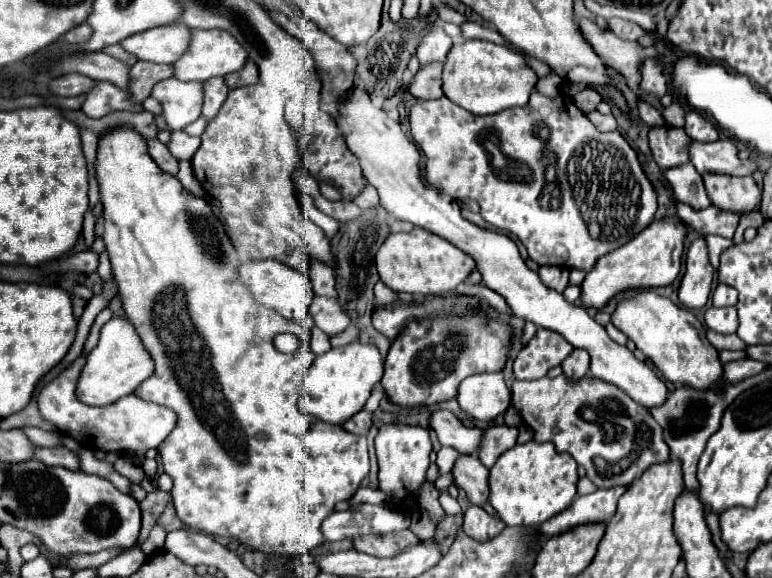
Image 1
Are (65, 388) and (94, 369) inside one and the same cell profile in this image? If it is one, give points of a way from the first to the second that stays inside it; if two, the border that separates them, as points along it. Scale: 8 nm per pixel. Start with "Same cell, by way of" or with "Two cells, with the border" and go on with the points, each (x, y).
Two cells, with the border (86, 358), (86, 363), (79, 375), (76, 388), (76, 396), (79, 398), (79, 401), (92, 406), (107, 406), (135, 392)

